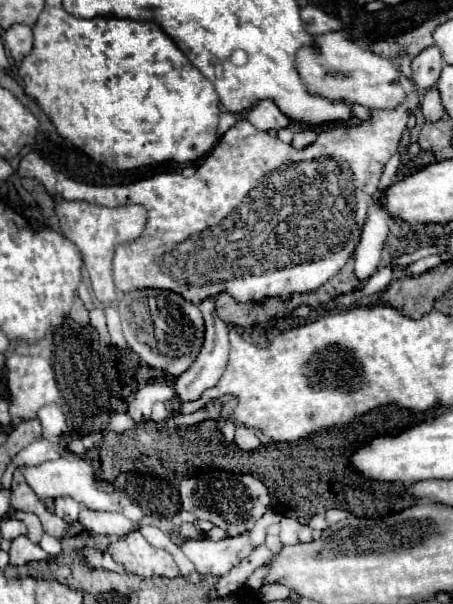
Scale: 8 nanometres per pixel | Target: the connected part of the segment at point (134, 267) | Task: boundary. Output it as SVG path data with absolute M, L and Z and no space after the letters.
M400 70L398 74L406 92L404 102L392 110L372 110L372 116L360 124L324 128L318 132L314 144L300 150L254 128L248 120L240 120L218 140L214 150L190 178L182 174L156 174L126 186L90 186L56 172L34 152L22 158L18 174L40 180L52 198L66 202L88 202L106 208L138 204L146 208L148 220L144 232L132 242L118 244L114 250L112 274L116 288L122 292L134 288L164 288L182 294L192 304L200 304L204 298L216 296L218 292L228 292L238 302L260 302L260 298L268 296L288 298L288 294L322 286L356 250L368 204L378 190L384 164L398 152L400 136L408 124L408 112L420 108L418 90Z

